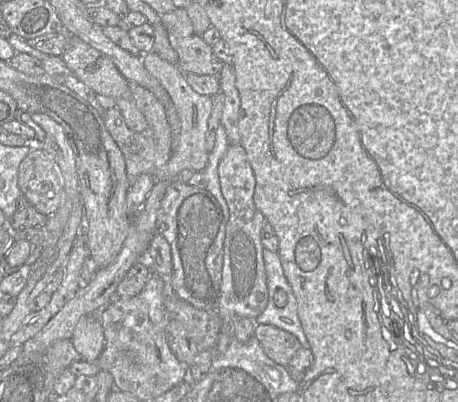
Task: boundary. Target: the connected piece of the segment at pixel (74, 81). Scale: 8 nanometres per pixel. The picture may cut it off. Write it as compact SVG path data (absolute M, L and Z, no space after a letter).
M49 55L42 60L42 66L48 76L77 93L103 116L104 109L98 102L95 92L73 74L61 56Z

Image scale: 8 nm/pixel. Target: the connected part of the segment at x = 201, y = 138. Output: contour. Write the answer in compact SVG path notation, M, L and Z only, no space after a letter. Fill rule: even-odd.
M155 52L142 55L145 69L156 78L168 92L181 122L177 147L172 151L168 162L154 174L157 181L171 181L184 170L201 172L208 163L209 153L206 150L206 131L212 112L213 97L197 93L187 82L185 73L178 65L160 58Z

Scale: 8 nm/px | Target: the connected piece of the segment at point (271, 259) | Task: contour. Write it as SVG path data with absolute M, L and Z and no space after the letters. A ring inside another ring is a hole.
M263 249L266 271L268 302L264 311L255 319L256 324L269 324L292 333L302 347L309 348L297 312L297 301L287 281L278 252Z

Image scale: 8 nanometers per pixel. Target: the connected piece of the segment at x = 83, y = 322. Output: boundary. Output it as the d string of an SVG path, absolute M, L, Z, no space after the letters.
M98 314L81 317L71 341L82 359L97 362L105 347L104 331Z

